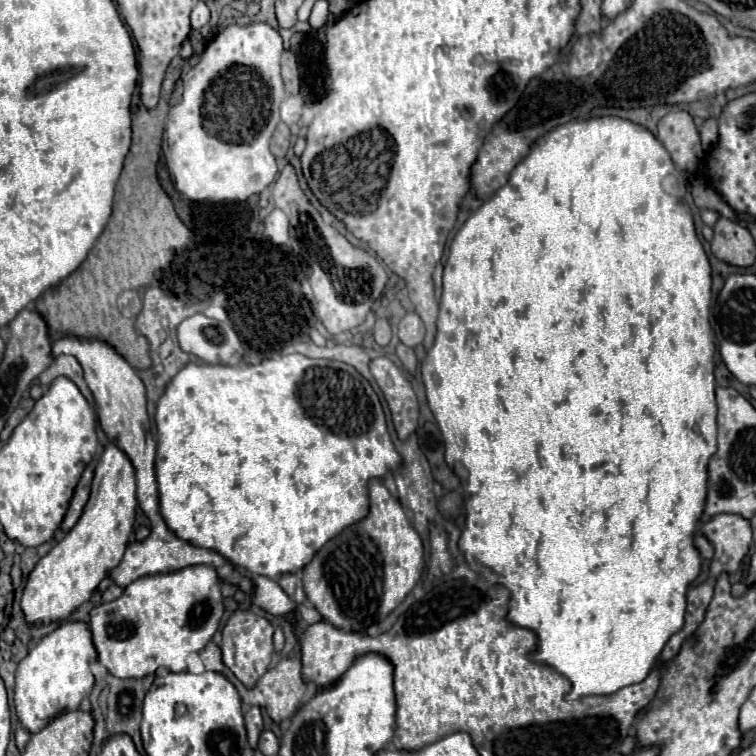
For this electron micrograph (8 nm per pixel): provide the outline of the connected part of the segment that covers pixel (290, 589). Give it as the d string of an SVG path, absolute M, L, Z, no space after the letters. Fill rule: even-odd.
M282 574L282 576L278 578L278 584L284 588L284 592L286 592L296 604L302 604L302 602L306 600L300 574Z

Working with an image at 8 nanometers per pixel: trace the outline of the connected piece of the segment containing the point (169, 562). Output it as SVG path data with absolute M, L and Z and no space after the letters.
M154 524L152 530L150 530L150 540L142 540L142 542L132 542L122 558L122 562L112 568L108 572L108 578L118 584L118 586L126 586L142 576L148 576L148 574L160 574L160 572L174 572L178 568L186 568L186 566L192 566L192 564L208 564L208 566L214 566L218 570L218 576L222 580L228 580L236 586L240 586L240 590L252 594L252 582L240 574L230 562L226 562L220 554L216 552L210 552L210 550L204 550L204 548L196 548L192 544L188 544L186 540L180 540L176 538L172 532L166 532L166 524Z

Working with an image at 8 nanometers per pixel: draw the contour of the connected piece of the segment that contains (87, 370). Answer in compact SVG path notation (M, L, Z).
M66 336L54 342L52 354L58 356L58 352L74 354L84 370L84 380L88 382L88 388L92 390L94 402L98 406L98 420L106 436L122 448L128 458L132 460L136 468L136 482L138 482L138 504L146 512L150 520L162 520L158 518L158 484L154 484L154 452L156 442L150 434L150 420L146 412L146 392L144 384L138 378L136 370L106 342L102 340L86 340L76 336Z

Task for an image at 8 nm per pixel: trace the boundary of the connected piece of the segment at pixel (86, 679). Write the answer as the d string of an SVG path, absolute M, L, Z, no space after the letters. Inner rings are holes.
M70 622L58 626L52 634L44 636L16 668L14 708L22 728L30 734L46 728L56 716L72 712L90 694L94 676L90 672L90 660L96 660L94 644L90 640L90 628L82 622Z

